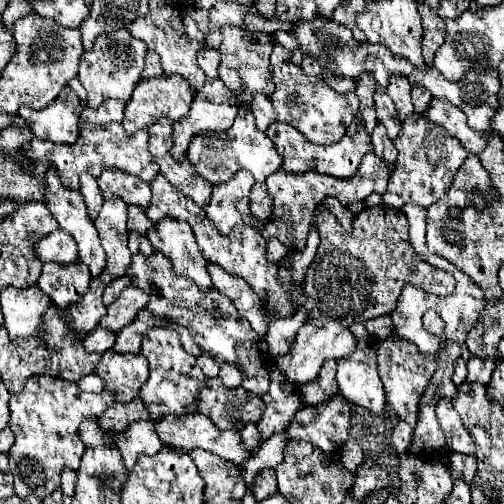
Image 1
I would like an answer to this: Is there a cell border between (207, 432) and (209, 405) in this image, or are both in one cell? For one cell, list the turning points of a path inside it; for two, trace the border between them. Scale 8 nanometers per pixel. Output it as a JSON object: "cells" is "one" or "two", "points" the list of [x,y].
{"cells":"two","points":[[184,416],[202,413],[222,431],[235,430],[241,432]]}

